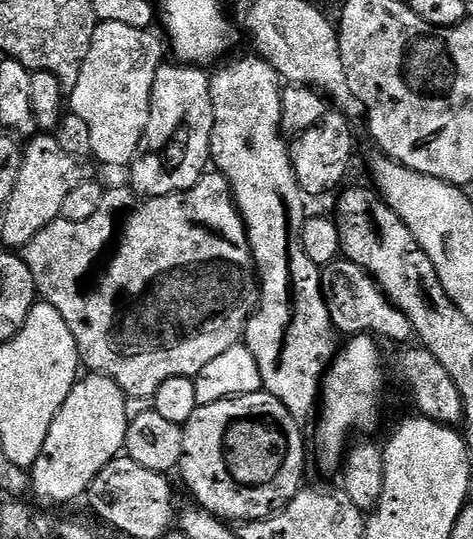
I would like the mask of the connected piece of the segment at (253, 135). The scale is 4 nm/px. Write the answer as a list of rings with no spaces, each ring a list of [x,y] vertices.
[[[250,53],[242,59],[237,59],[234,63],[222,62],[216,68],[217,72],[212,72],[209,80],[209,92],[211,93],[211,105],[213,106],[213,124],[211,125],[211,133],[209,134],[209,157],[212,166],[226,179],[229,188],[233,194],[233,202],[237,204],[237,212],[241,215],[241,220],[245,223],[245,232],[249,238],[249,248],[253,254],[253,265],[259,280],[259,298],[257,300],[257,309],[254,311],[249,323],[245,326],[244,346],[248,347],[251,357],[255,357],[255,365],[259,365],[259,377],[261,378],[261,386],[264,390],[271,393],[271,397],[275,397],[279,401],[283,401],[283,409],[287,409],[287,413],[291,413],[291,417],[295,417],[295,421],[302,429],[308,428],[318,418],[319,400],[323,395],[323,380],[325,372],[329,370],[332,362],[337,357],[339,350],[339,332],[333,326],[331,321],[331,313],[327,313],[327,305],[323,301],[323,293],[321,292],[321,268],[315,265],[315,261],[311,261],[311,257],[307,257],[307,253],[303,249],[303,241],[301,234],[303,233],[303,225],[307,218],[307,210],[305,211],[306,196],[303,194],[300,185],[297,184],[297,178],[293,172],[291,165],[291,157],[289,156],[290,144],[287,142],[286,136],[281,133],[281,88],[283,80],[277,74],[277,70],[260,55]]]

